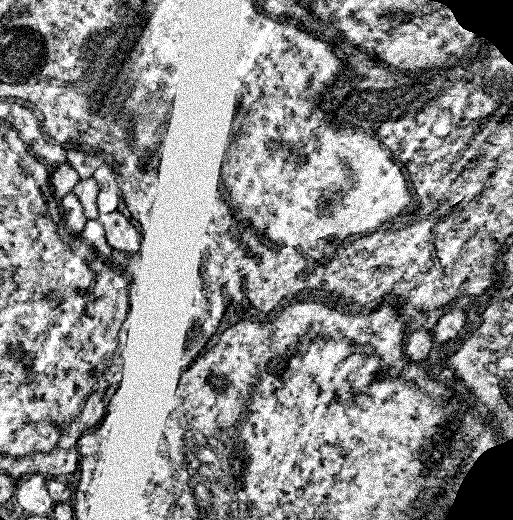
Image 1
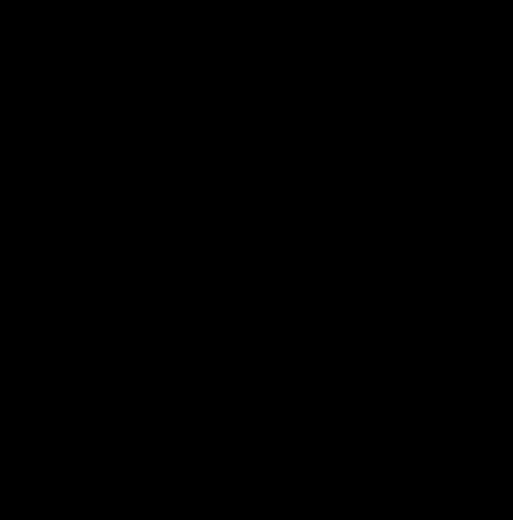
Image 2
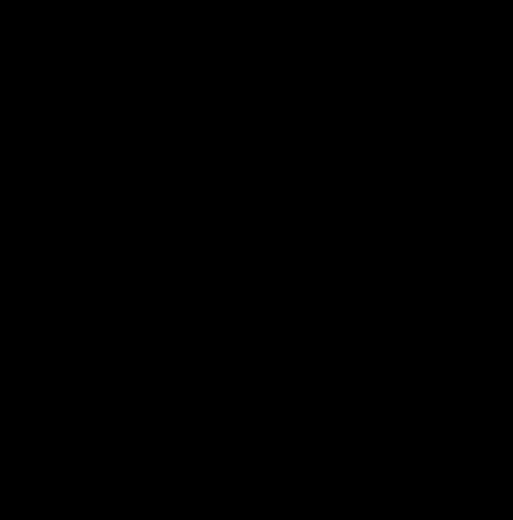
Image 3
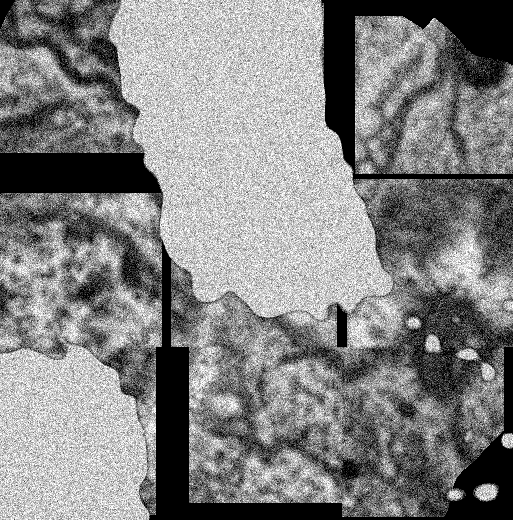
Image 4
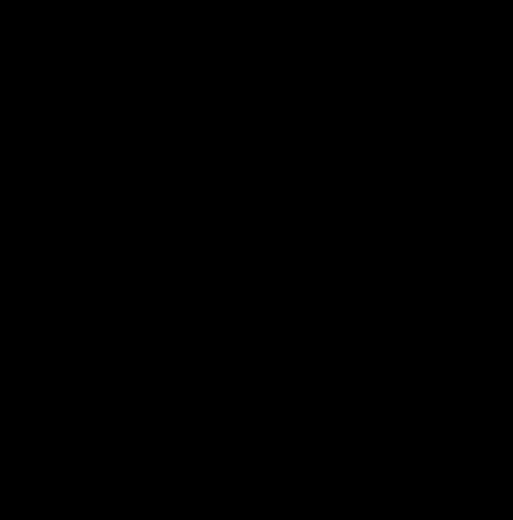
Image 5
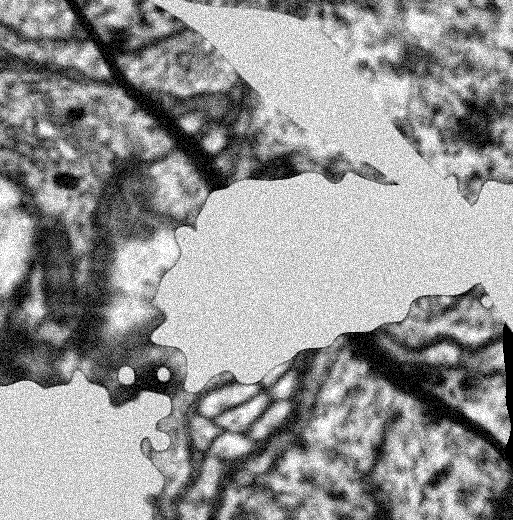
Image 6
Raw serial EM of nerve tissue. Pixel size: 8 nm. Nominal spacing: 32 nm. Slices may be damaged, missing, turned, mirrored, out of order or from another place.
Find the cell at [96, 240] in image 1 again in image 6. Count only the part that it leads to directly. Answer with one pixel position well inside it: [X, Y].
[284, 388]

